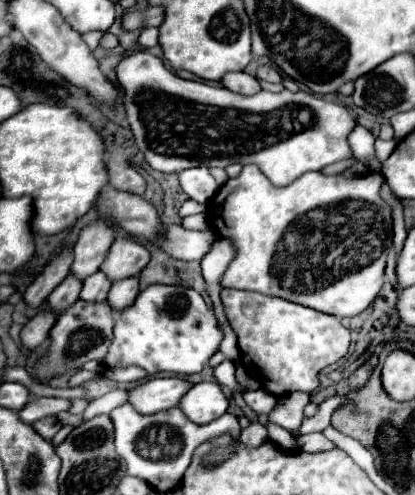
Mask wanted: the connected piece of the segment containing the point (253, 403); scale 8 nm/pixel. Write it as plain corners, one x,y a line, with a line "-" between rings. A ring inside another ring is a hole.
259,388
259,390
255,390
255,392
245,392
243,398
245,398
247,406
249,406
255,414
261,414
261,412
269,414
269,412
275,408
275,404
277,404
277,398
275,398
273,394
269,394
267,390
263,390
263,388

